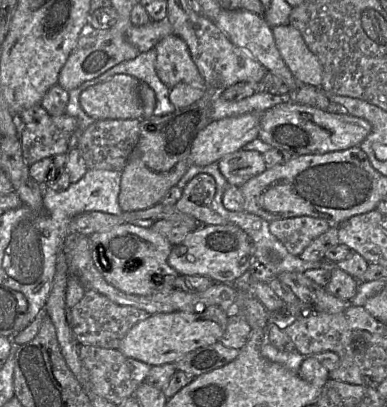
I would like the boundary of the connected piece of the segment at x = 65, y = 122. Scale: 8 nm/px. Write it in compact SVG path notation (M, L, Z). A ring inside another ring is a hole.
M67 114L44 116L37 122L21 124L20 142L24 161L30 166L44 158L67 153L77 127L77 118Z

